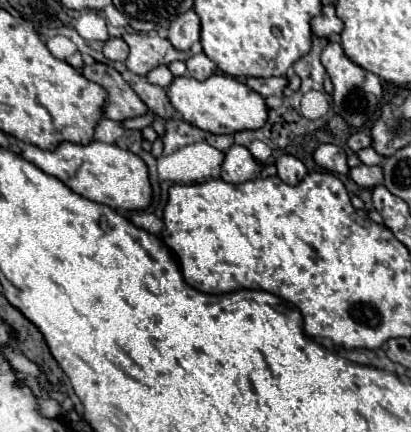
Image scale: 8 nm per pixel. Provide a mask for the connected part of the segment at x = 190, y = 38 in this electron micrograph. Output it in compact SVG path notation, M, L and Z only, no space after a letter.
M193 9L179 15L169 27L169 41L179 51L187 51L195 41L199 41L199 35L201 35L201 25Z

